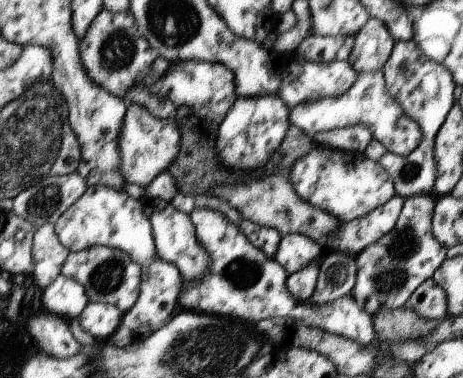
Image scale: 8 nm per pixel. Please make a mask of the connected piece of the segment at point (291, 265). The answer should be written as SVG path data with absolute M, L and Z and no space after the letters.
M287 234L282 236L274 259L286 268L290 277L314 260L322 259L325 253L323 245L310 237L303 234Z

